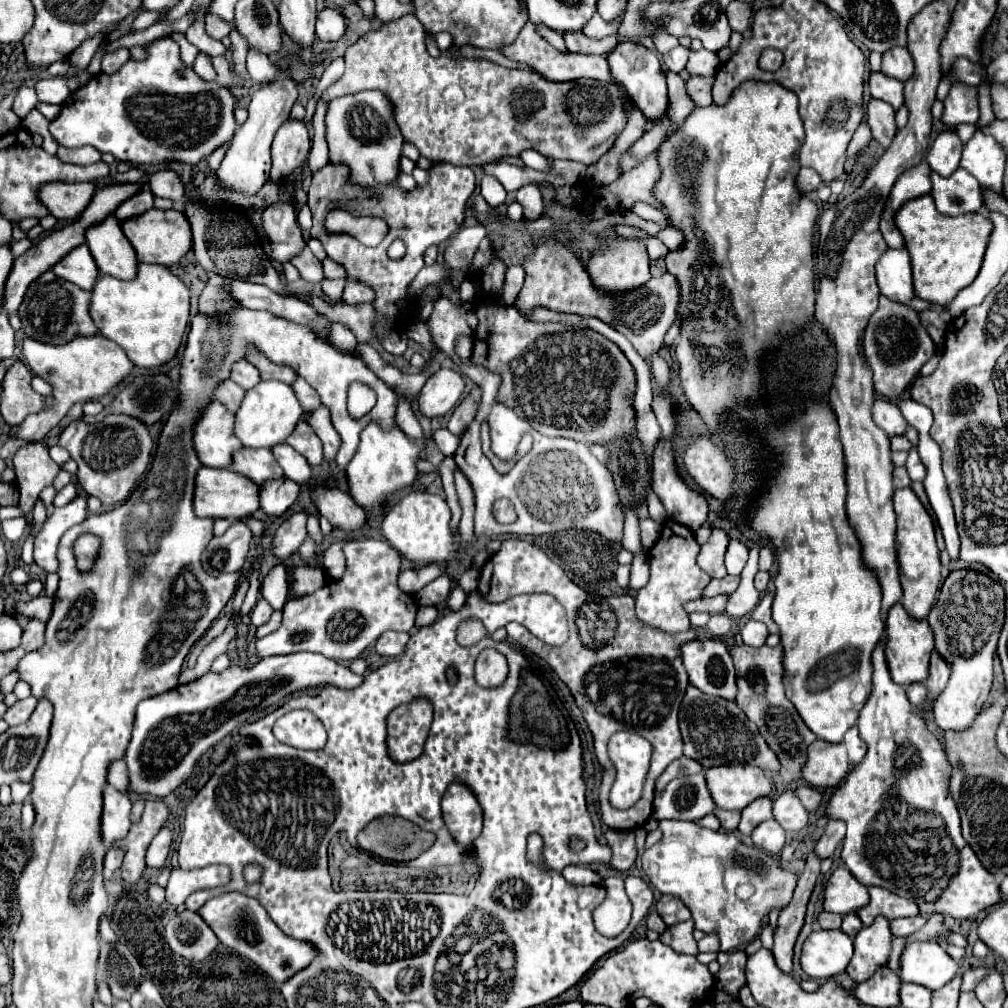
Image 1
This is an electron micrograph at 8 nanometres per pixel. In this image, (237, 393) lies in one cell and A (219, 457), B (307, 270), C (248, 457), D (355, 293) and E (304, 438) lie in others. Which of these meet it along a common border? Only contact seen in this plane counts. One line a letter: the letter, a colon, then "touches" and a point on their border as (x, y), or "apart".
A: touches (224, 405)
B: apart
C: apart
D: apart
E: apart

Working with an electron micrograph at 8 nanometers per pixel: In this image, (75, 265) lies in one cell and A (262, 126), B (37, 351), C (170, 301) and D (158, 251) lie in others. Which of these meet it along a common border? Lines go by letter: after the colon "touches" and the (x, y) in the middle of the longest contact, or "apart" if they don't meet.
A: apart
B: apart
C: touches (94, 282)
D: apart

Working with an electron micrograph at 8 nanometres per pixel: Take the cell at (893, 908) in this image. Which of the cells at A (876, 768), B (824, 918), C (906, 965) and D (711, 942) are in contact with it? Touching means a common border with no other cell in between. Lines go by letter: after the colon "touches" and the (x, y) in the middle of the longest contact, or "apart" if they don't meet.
A: touches (895, 893)
B: apart
C: apart
D: apart

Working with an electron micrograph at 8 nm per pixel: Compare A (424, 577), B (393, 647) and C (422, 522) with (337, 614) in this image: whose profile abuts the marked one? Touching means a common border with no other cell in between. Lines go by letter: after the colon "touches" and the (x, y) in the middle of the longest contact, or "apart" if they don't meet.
A: touches (401, 588)
B: touches (379, 636)
C: touches (393, 547)

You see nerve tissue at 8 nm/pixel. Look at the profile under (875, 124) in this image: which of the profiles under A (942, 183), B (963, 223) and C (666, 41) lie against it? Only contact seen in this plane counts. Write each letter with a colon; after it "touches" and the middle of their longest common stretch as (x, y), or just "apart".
A: apart
B: apart
C: apart

